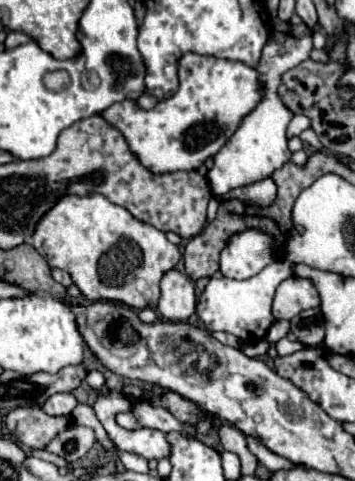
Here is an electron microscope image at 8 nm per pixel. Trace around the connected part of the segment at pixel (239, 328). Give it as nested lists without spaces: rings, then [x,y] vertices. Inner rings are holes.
[[[274,261],[266,265],[260,273],[256,273],[250,279],[238,281],[238,279],[212,279],[198,301],[198,315],[204,321],[206,329],[212,331],[226,331],[240,339],[240,343],[250,345],[264,339],[270,325],[274,323],[272,315],[272,299],[278,289],[278,285],[294,275],[294,265],[288,261]]]

